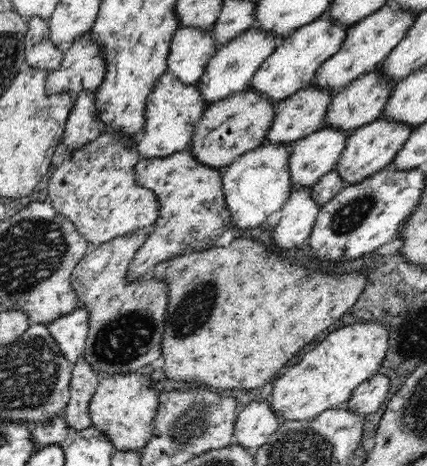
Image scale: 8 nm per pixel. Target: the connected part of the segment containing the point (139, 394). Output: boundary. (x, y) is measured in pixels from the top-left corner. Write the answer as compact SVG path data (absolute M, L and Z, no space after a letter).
M148 369L113 373L100 379L89 413L93 425L109 435L118 450L142 450L153 436L153 422L162 399L163 394L155 389Z

